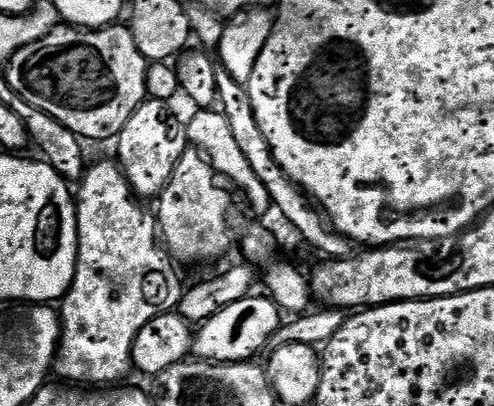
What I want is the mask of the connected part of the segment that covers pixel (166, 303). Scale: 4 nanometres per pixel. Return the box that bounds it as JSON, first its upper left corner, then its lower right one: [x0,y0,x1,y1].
[54,160,185,387]

